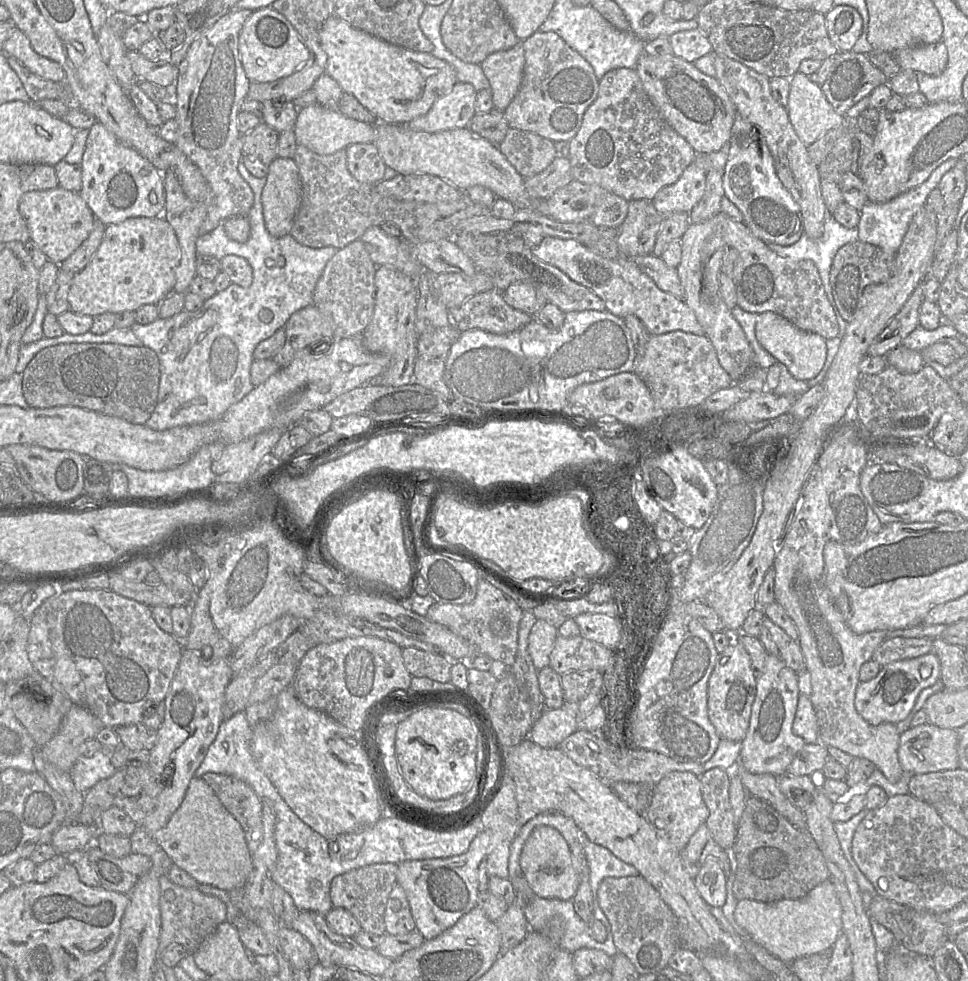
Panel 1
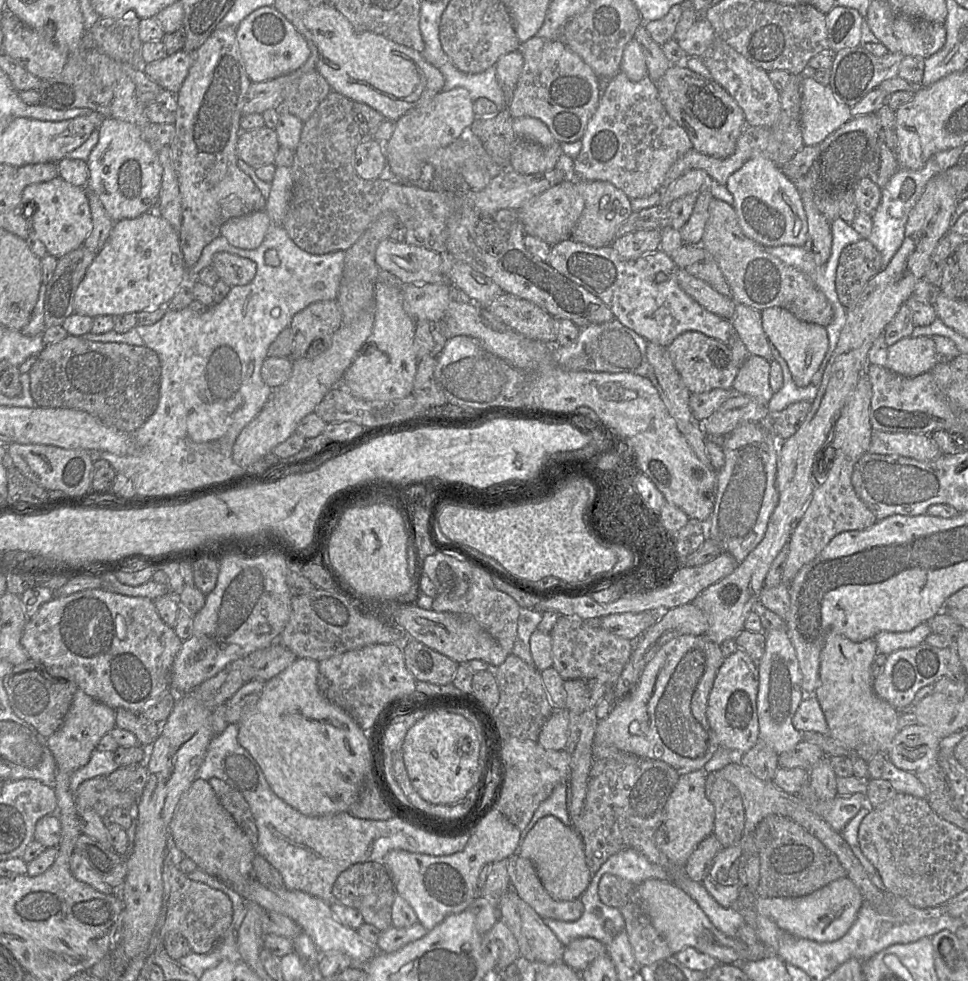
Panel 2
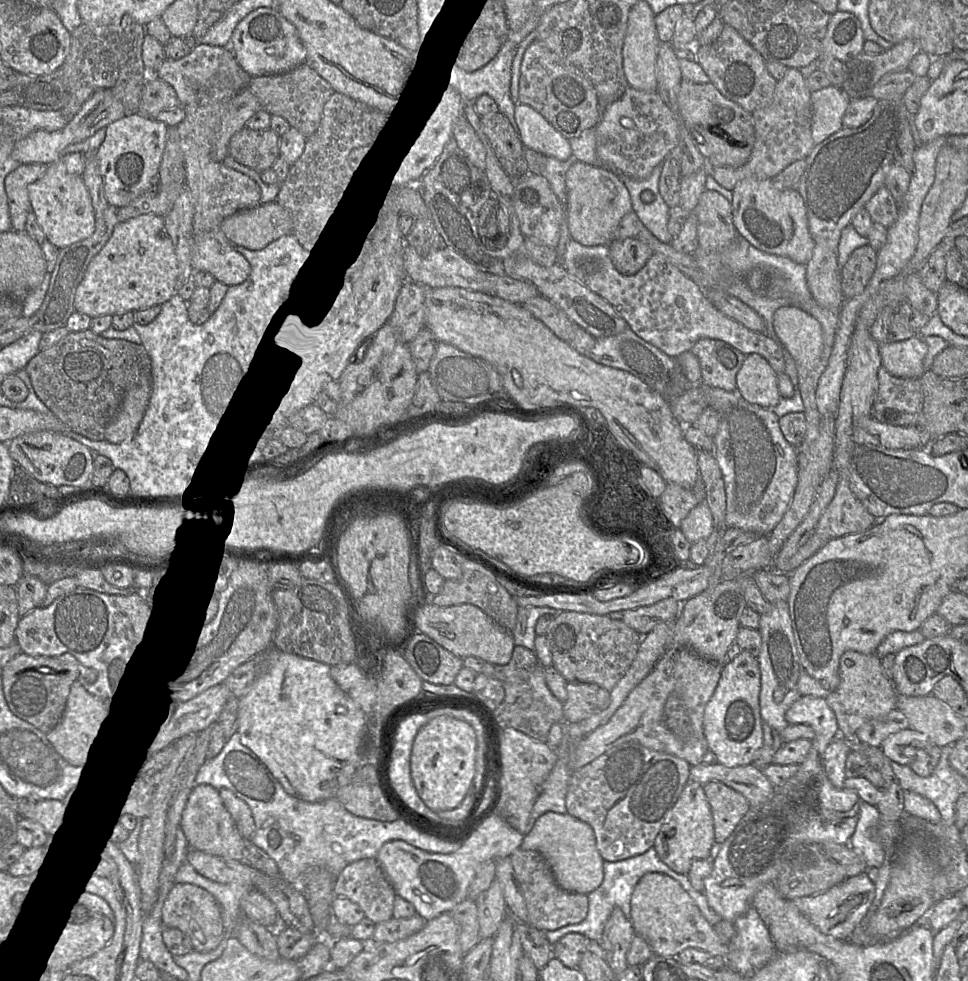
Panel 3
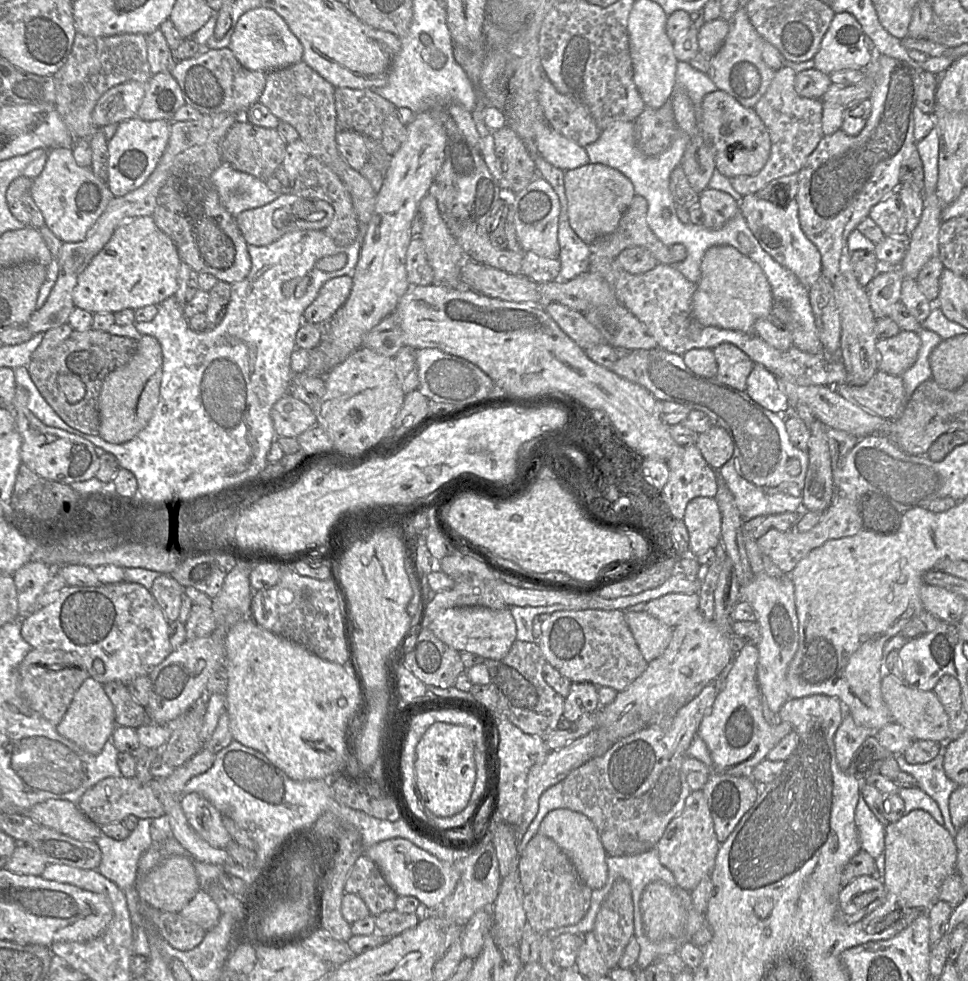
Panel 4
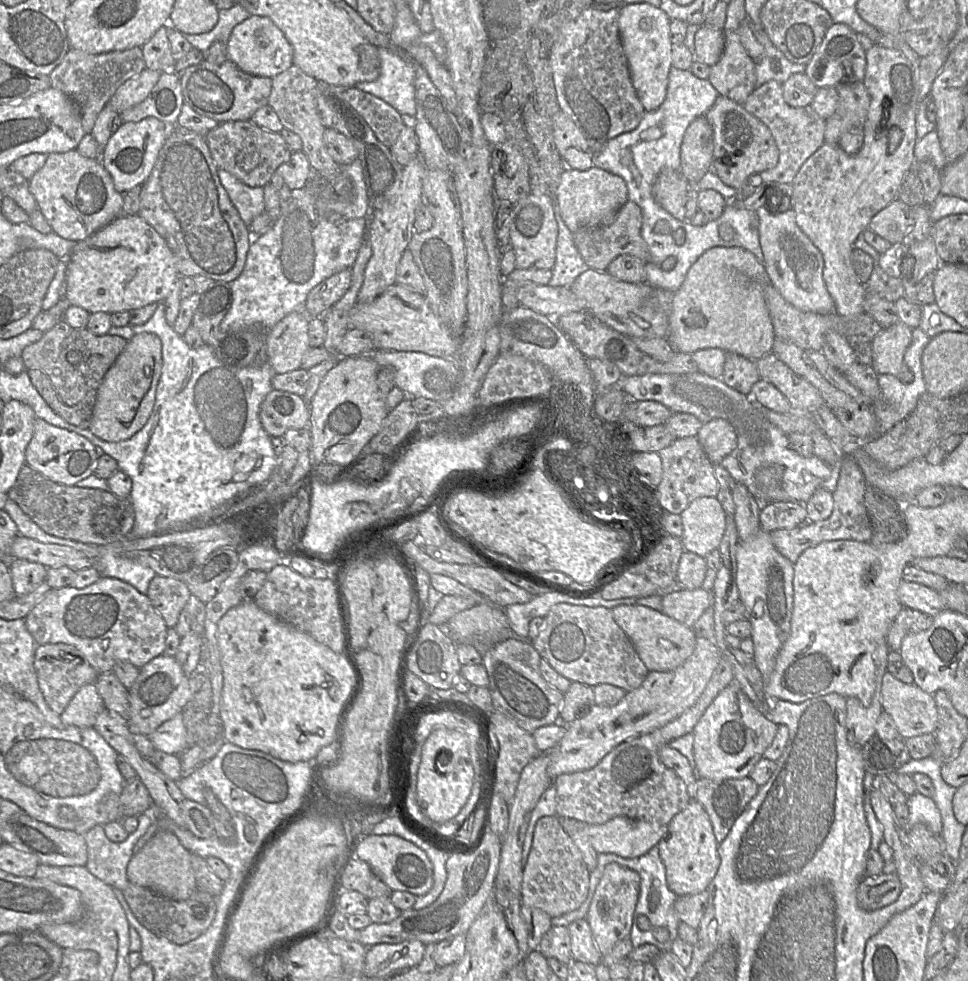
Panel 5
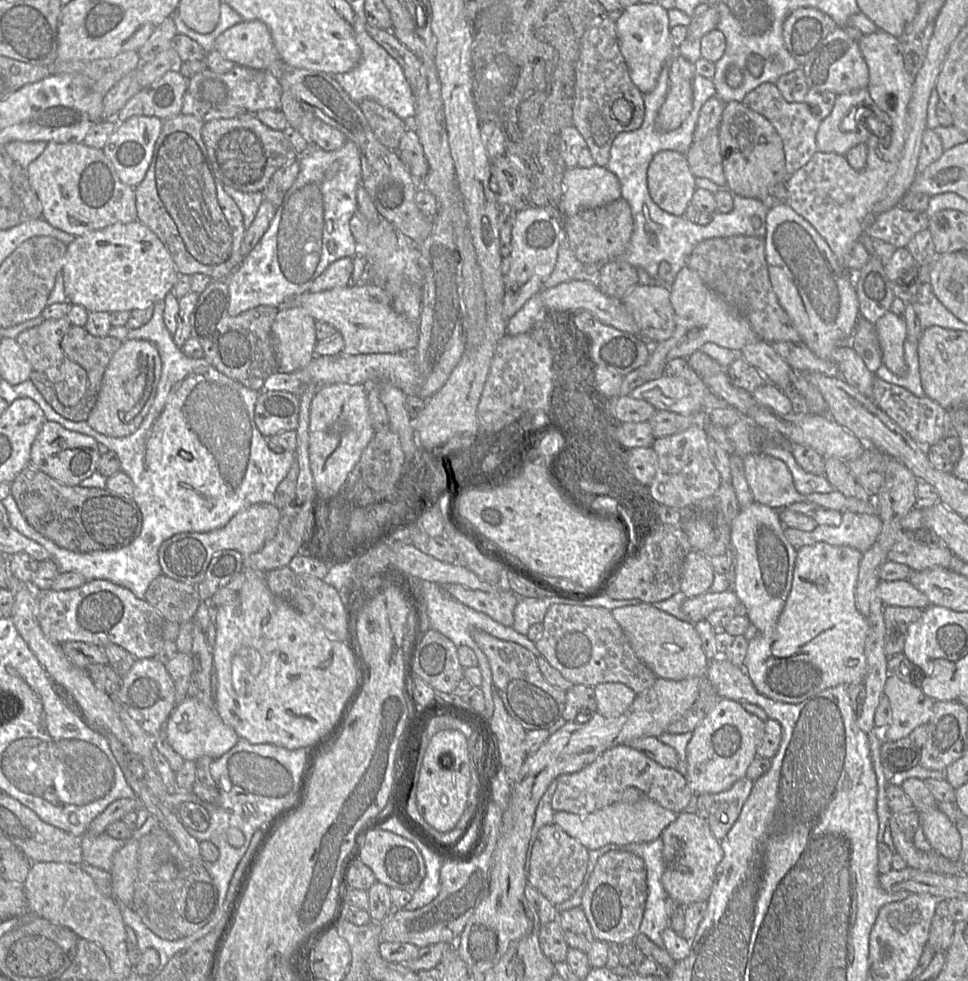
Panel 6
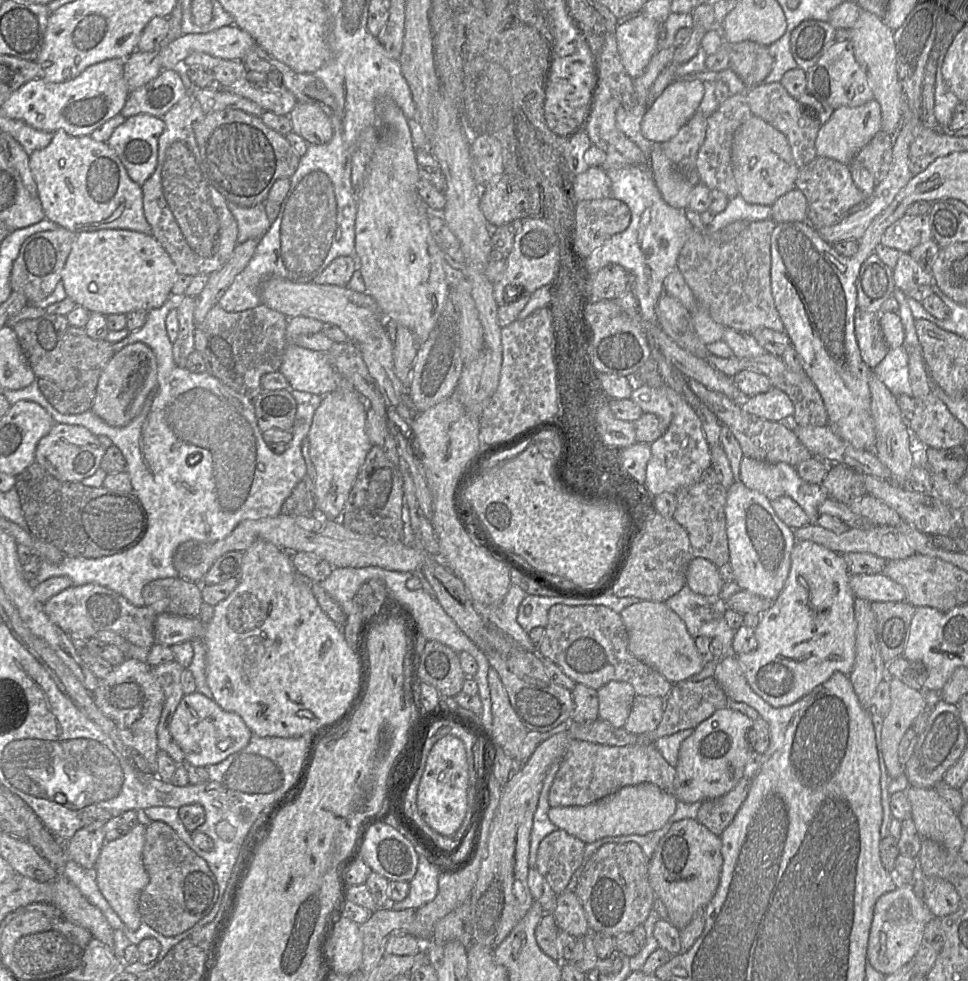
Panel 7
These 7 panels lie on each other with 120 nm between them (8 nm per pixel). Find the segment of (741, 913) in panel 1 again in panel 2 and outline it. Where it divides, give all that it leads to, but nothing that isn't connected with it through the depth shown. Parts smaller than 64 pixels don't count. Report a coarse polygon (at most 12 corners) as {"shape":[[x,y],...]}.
{"shape":[[844,877],[801,897],[756,899],[799,938],[840,939],[864,898]]}

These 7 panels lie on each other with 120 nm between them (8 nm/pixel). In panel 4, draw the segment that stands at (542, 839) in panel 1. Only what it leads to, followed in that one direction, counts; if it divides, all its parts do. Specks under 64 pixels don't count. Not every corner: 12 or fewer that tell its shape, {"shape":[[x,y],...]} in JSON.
{"shape":[[549,811],[538,832],[569,857],[580,880],[602,888],[607,853],[593,822]]}

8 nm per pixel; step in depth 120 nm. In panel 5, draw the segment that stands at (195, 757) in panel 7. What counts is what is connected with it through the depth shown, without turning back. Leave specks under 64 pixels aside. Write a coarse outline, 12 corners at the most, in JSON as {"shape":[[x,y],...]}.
{"shape":[[182,712],[148,738],[156,750],[181,755],[188,748]]}

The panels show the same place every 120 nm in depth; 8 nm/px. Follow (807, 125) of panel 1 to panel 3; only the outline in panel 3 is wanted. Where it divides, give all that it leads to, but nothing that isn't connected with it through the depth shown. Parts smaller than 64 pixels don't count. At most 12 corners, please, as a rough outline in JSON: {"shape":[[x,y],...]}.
{"shape":[[833,85],[811,92],[815,145],[844,127],[849,103]]}

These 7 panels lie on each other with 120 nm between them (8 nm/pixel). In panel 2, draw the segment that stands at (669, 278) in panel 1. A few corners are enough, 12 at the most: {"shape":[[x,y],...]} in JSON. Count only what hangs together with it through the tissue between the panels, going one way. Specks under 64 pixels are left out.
{"shape":[[680,268],[680,287],[702,307],[732,318],[732,297]]}

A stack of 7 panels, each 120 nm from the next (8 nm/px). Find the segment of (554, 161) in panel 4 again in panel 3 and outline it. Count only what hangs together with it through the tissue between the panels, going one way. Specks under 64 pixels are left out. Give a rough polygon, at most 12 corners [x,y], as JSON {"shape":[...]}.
{"shape":[[516,103],[525,148],[561,161],[569,140],[531,106]]}

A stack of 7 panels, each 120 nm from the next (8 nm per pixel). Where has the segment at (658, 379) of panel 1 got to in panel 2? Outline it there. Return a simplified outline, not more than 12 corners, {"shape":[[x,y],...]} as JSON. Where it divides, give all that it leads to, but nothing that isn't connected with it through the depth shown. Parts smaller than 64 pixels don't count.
{"shape":[[700,332],[666,349],[690,393],[732,389],[730,348]]}

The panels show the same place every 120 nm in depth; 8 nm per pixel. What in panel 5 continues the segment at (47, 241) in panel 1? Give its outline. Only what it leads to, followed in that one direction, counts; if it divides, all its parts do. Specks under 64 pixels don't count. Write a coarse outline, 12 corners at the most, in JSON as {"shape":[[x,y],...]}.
{"shape":[[50,153],[29,189],[52,231],[85,240],[122,214],[101,161]]}

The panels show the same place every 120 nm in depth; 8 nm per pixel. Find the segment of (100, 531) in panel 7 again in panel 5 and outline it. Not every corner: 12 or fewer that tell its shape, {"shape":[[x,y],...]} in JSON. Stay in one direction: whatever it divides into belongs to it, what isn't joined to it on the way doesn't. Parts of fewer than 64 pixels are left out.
{"shape":[[27,464],[7,494],[46,533],[123,540],[130,497],[55,483]]}

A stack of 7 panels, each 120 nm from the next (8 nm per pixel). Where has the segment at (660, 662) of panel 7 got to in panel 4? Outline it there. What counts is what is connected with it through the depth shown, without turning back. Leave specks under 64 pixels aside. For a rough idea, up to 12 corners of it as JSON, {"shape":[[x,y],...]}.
{"shape":[[645,611],[625,621],[646,662],[669,645],[673,628]]}

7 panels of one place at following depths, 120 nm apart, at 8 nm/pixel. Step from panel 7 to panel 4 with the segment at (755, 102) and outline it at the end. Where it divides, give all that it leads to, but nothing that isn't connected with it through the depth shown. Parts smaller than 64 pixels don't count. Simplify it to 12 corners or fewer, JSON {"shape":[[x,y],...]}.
{"shape":[[777,70],[753,107],[769,132],[759,172],[730,178],[742,197],[798,173],[824,137],[822,101]]}

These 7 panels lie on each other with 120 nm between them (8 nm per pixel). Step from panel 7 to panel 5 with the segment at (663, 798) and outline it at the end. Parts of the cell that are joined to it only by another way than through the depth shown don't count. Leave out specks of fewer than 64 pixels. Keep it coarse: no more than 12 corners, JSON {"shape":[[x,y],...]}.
{"shape":[[618,816],[583,823],[597,853],[637,858],[665,826]]}

